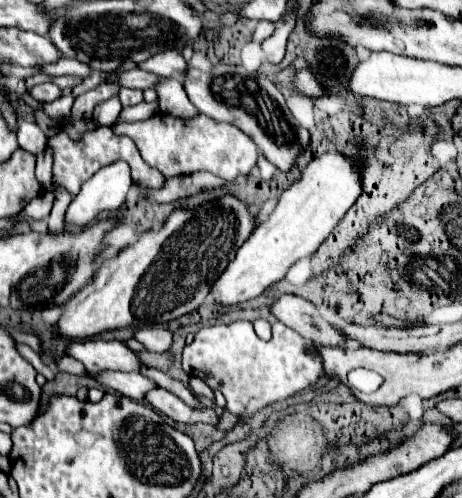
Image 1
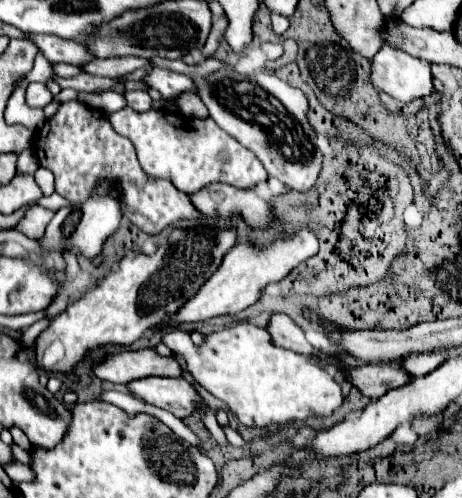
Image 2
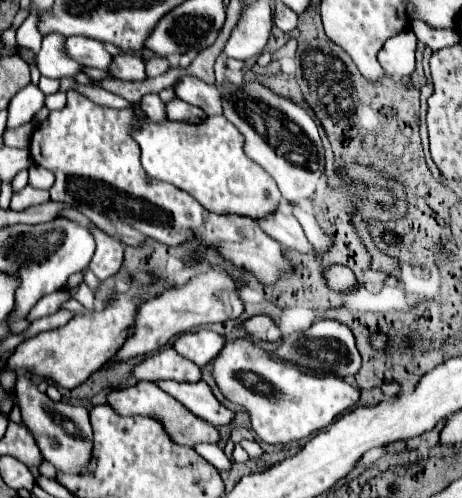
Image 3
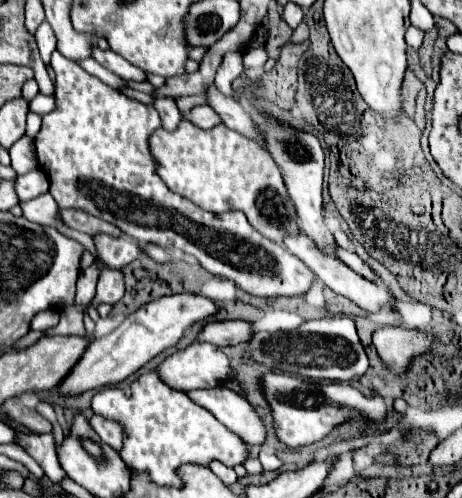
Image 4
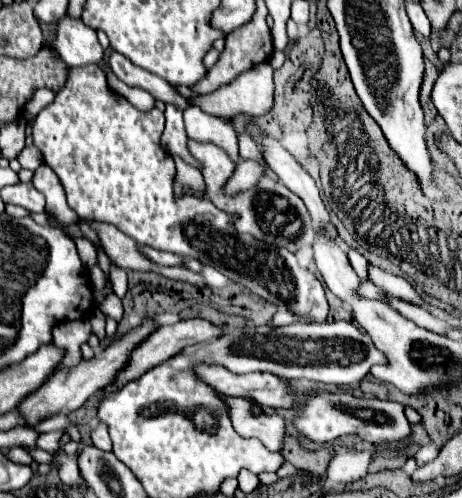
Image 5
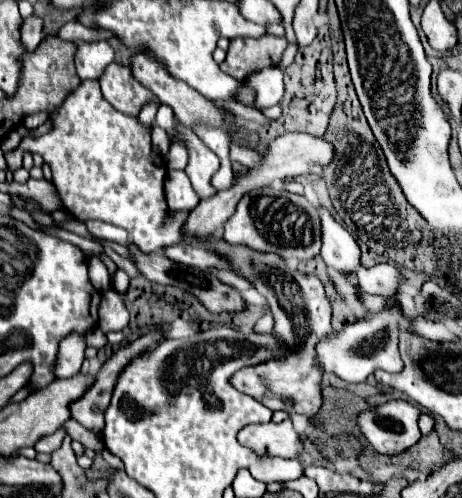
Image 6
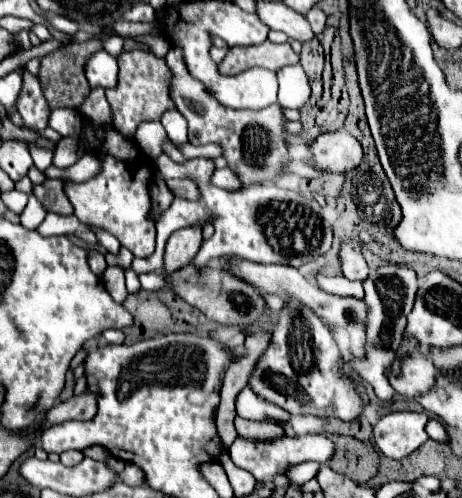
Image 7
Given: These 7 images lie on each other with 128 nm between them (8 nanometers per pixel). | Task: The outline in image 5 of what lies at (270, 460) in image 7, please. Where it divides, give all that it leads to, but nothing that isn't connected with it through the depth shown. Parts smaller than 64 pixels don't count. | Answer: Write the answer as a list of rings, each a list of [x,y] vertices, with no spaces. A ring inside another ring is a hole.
[[[224,396],[232,404],[232,424],[242,438],[258,438],[268,450],[282,452],[286,438],[286,424],[282,416],[248,416],[248,402],[244,398]]]

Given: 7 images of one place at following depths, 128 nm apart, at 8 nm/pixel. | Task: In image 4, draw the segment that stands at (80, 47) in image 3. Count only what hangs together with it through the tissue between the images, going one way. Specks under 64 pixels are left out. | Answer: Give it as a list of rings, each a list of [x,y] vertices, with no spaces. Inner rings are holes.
[[[98,46],[94,48],[92,54],[104,68],[108,68],[110,72],[118,74],[124,80],[134,80],[134,82],[146,82],[146,72],[132,66],[128,60],[124,60],[120,54],[116,54],[114,50],[100,50]]]

